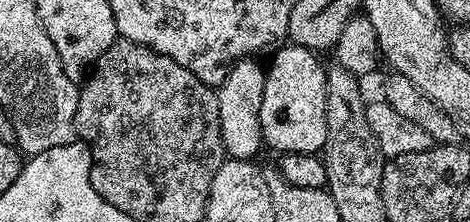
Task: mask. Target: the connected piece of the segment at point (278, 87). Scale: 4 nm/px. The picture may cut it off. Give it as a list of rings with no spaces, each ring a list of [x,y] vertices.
[[[280,46],[271,53],[272,65],[267,65],[264,73],[264,89],[262,90],[262,110],[260,111],[260,129],[264,135],[263,143],[268,144],[272,148],[277,148],[277,153],[283,154],[286,152],[315,152],[319,153],[323,149],[326,142],[326,68],[325,65],[320,65],[321,58],[315,51],[306,48],[300,48],[295,46]]]

